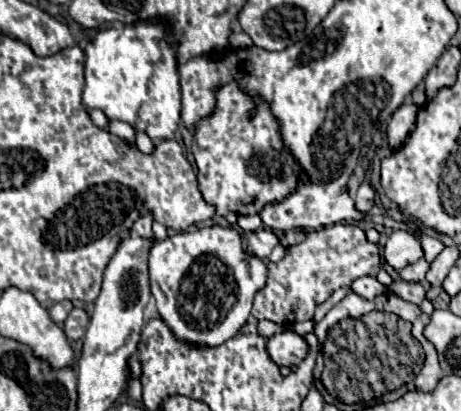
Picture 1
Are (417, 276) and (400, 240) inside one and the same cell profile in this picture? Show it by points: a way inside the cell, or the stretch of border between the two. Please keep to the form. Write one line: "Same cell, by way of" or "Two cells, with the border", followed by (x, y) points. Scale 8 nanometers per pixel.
Two cells, with the border (398, 271), (424, 257)

